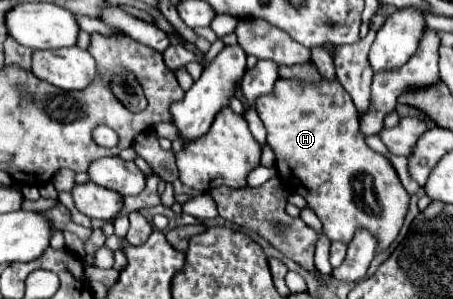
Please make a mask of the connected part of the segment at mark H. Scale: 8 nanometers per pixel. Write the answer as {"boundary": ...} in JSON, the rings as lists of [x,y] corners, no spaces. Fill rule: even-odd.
{"boundary":[[[280,78],[274,84],[274,90],[258,100],[258,114],[268,132],[266,142],[276,154],[278,176],[282,180],[296,178],[302,184],[306,198],[312,198],[306,202],[324,224],[324,236],[330,242],[348,244],[354,238],[356,230],[364,228],[372,236],[376,236],[376,254],[388,250],[404,224],[410,196],[402,188],[390,160],[366,146],[364,134],[358,130],[358,110],[354,108],[350,94],[340,86],[340,82],[330,84],[328,80],[322,80],[318,84],[300,84],[296,80]]]}

